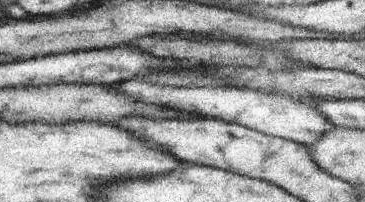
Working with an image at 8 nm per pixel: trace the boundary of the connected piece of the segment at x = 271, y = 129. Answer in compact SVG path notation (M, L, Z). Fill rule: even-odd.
M130 79L119 83L117 90L134 101L172 108L190 115L219 119L226 123L235 123L263 134L280 137L304 146L312 146L320 136L334 130L335 125L326 120L313 105L305 100L290 98L282 95L272 95L244 89L243 87L217 86L184 86L176 87L159 83L150 83L145 79Z

